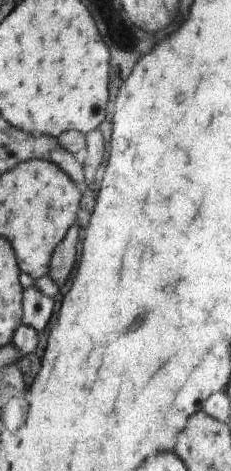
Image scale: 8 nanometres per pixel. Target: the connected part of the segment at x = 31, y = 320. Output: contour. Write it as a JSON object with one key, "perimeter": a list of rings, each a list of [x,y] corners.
{"perimeter":[[[36,285],[26,289],[25,316],[22,323],[33,326],[40,333],[45,333],[55,315],[55,299],[39,291]]]}

